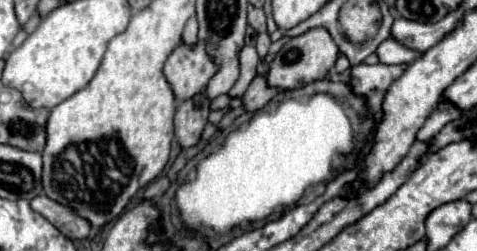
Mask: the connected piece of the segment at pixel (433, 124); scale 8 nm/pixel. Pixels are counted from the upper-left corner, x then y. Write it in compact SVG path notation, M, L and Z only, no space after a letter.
M440 101L436 111L426 119L426 123L420 127L420 131L416 133L418 141L430 141L450 119L456 119L460 115L460 111L456 107L452 107L446 101Z

